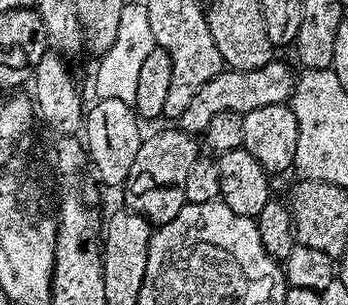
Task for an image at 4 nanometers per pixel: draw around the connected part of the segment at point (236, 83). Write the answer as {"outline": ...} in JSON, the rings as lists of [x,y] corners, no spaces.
{"outline":[[[280,61],[246,71],[223,69],[218,75],[211,77],[211,81],[207,81],[207,85],[203,85],[199,93],[195,93],[191,105],[183,109],[179,120],[180,130],[197,137],[205,132],[207,125],[211,125],[211,117],[216,117],[218,113],[234,111],[245,116],[260,106],[288,104],[292,100],[294,86],[295,71]]]}

